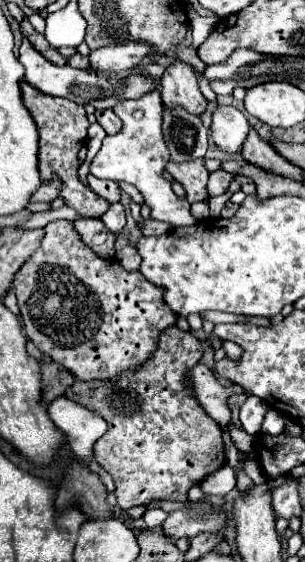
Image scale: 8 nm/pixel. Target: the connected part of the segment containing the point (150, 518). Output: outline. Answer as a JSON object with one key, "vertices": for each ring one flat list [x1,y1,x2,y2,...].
{"vertices":[[149,509,149,511,143,515,143,521,147,523,149,529,157,529,157,527,161,527,161,525,165,523,167,517,169,517,167,511,161,511,161,509]]}

